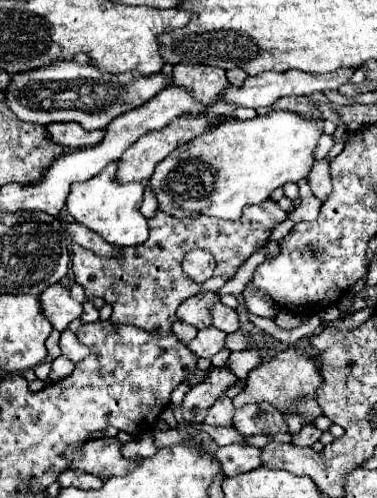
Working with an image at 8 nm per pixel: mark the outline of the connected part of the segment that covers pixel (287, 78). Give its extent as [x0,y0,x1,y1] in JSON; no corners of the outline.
[219,67,353,107]

